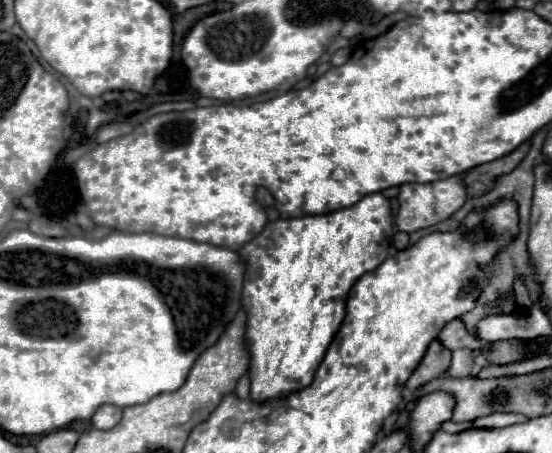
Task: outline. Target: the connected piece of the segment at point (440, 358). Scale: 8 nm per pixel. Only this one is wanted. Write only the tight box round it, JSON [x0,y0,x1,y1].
[405,340,451,390]

